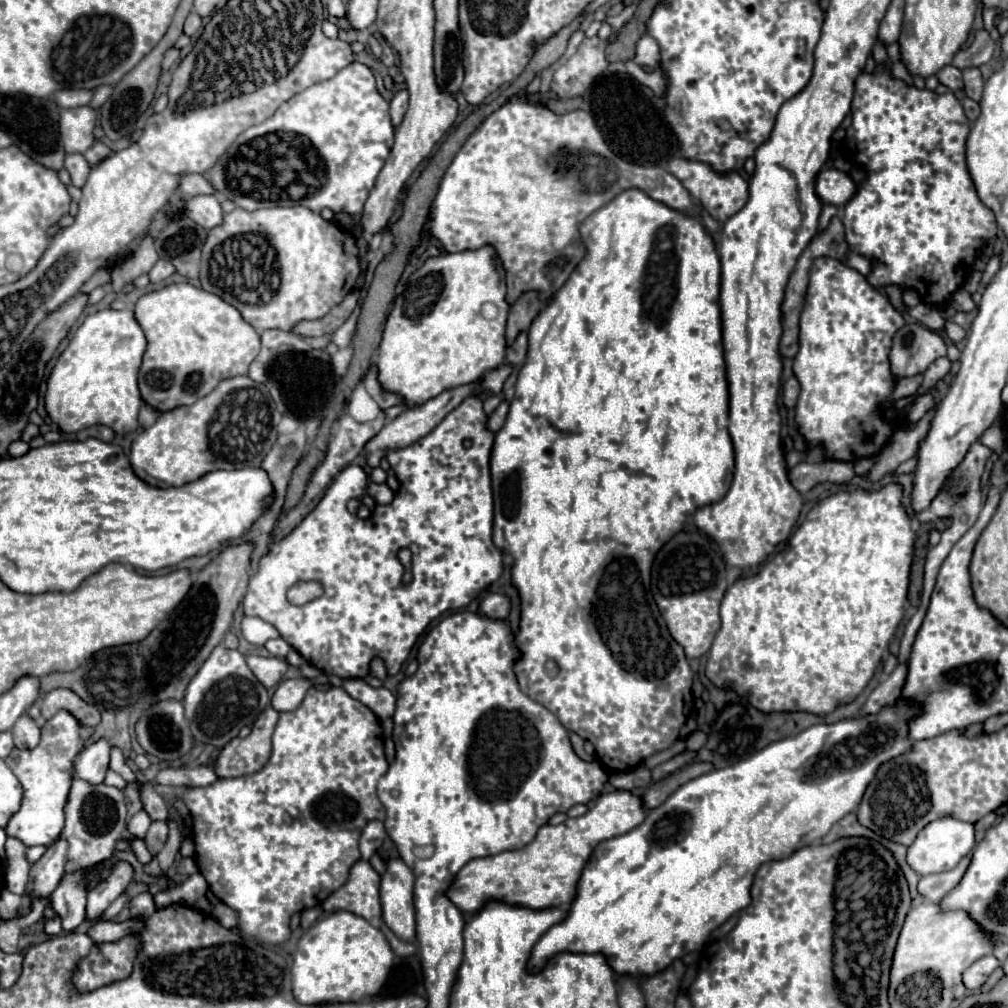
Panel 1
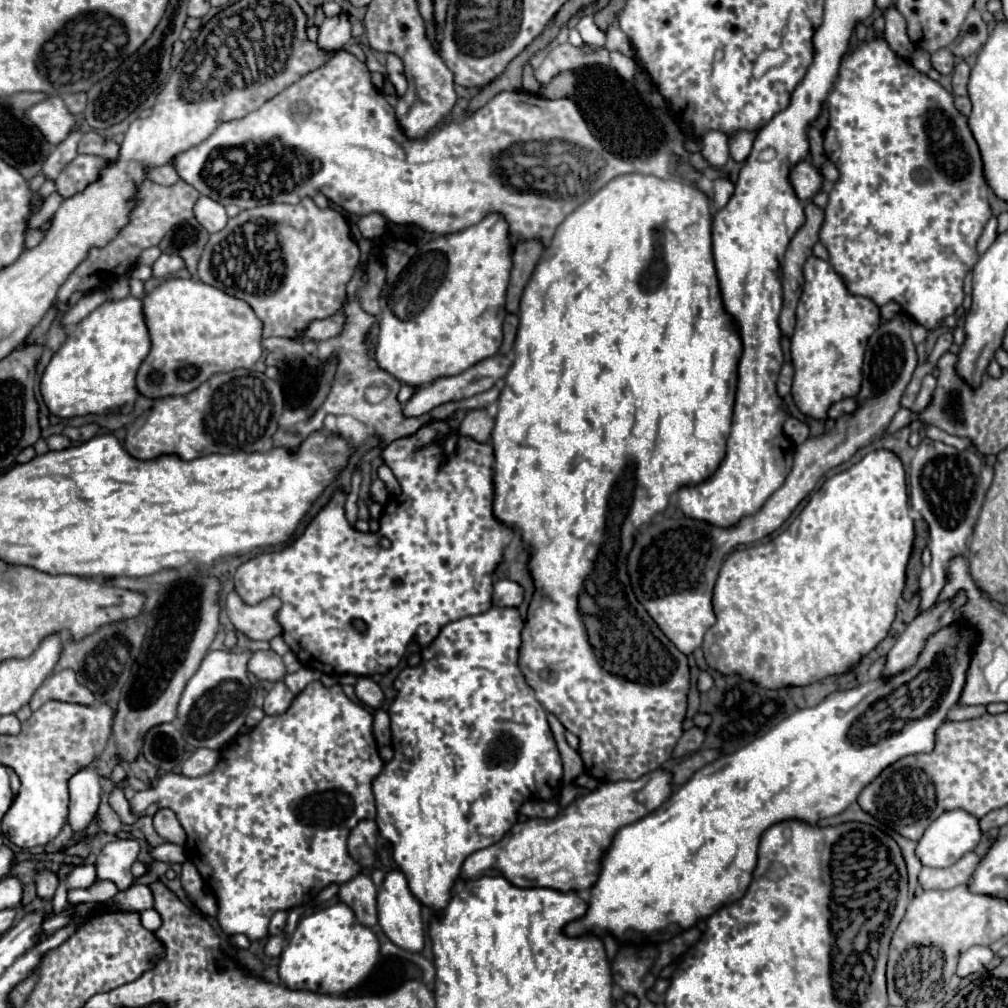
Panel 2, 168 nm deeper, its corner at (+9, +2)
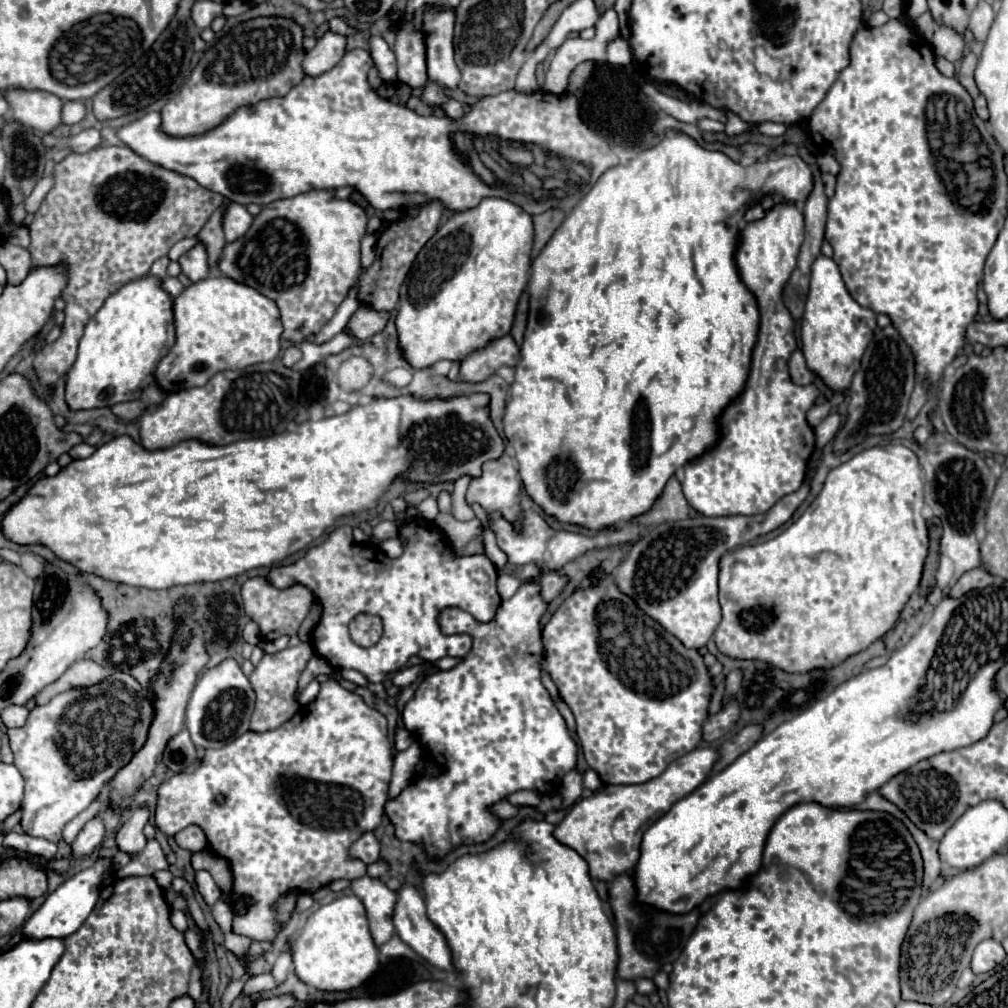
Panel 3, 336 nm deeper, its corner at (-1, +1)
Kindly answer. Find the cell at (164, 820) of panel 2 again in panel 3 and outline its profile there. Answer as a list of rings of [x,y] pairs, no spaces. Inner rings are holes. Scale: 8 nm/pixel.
[[[192,824],[192,826],[186,826],[184,830],[180,830],[176,836],[176,842],[180,848],[186,848],[190,852],[200,852],[208,846],[208,840],[206,840],[206,834],[200,826]]]

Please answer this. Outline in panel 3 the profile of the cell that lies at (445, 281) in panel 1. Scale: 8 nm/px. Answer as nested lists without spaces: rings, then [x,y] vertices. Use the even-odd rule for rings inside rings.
[[[482,198],[478,206],[464,212],[454,212],[436,230],[436,234],[416,256],[400,290],[400,310],[396,316],[398,338],[414,368],[432,366],[438,360],[464,360],[466,354],[478,350],[482,342],[510,334],[518,298],[528,282],[532,244],[532,216],[504,198]]]

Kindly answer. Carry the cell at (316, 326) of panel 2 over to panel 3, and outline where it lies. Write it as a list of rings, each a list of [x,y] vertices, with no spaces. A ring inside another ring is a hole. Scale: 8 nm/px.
[[[356,310],[350,318],[348,326],[354,330],[354,336],[362,342],[372,338],[374,334],[382,332],[386,322],[390,320],[390,312],[376,312],[376,310]]]

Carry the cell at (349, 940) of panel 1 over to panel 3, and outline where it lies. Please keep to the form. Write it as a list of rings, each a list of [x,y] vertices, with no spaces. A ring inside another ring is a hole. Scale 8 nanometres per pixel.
[[[342,894],[316,908],[294,942],[294,970],[298,978],[318,990],[342,992],[358,988],[378,968],[378,950],[368,930],[366,910],[358,896]]]

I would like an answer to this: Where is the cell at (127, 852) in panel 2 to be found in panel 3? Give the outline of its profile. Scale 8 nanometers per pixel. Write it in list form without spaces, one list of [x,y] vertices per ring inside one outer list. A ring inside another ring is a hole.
[[[138,806],[136,810],[132,810],[132,816],[128,820],[124,820],[122,828],[118,830],[116,842],[120,846],[120,850],[136,856],[144,850],[146,846],[146,836],[144,836],[144,826],[150,818],[150,810],[148,806]]]

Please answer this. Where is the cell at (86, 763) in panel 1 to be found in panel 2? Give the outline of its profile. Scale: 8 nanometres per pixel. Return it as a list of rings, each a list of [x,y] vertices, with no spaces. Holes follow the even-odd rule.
[[[94,763],[76,771],[70,781],[70,815],[68,823],[74,831],[82,831],[96,815],[100,803],[100,773]]]

